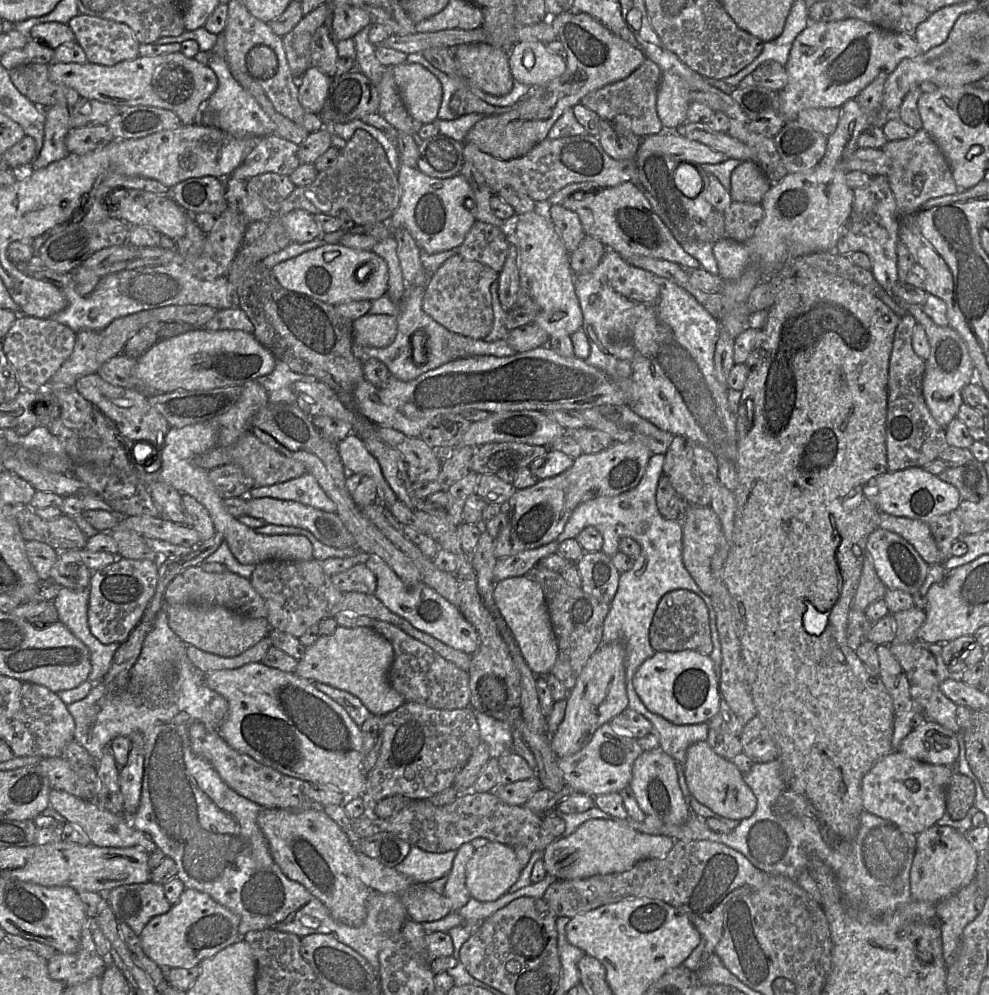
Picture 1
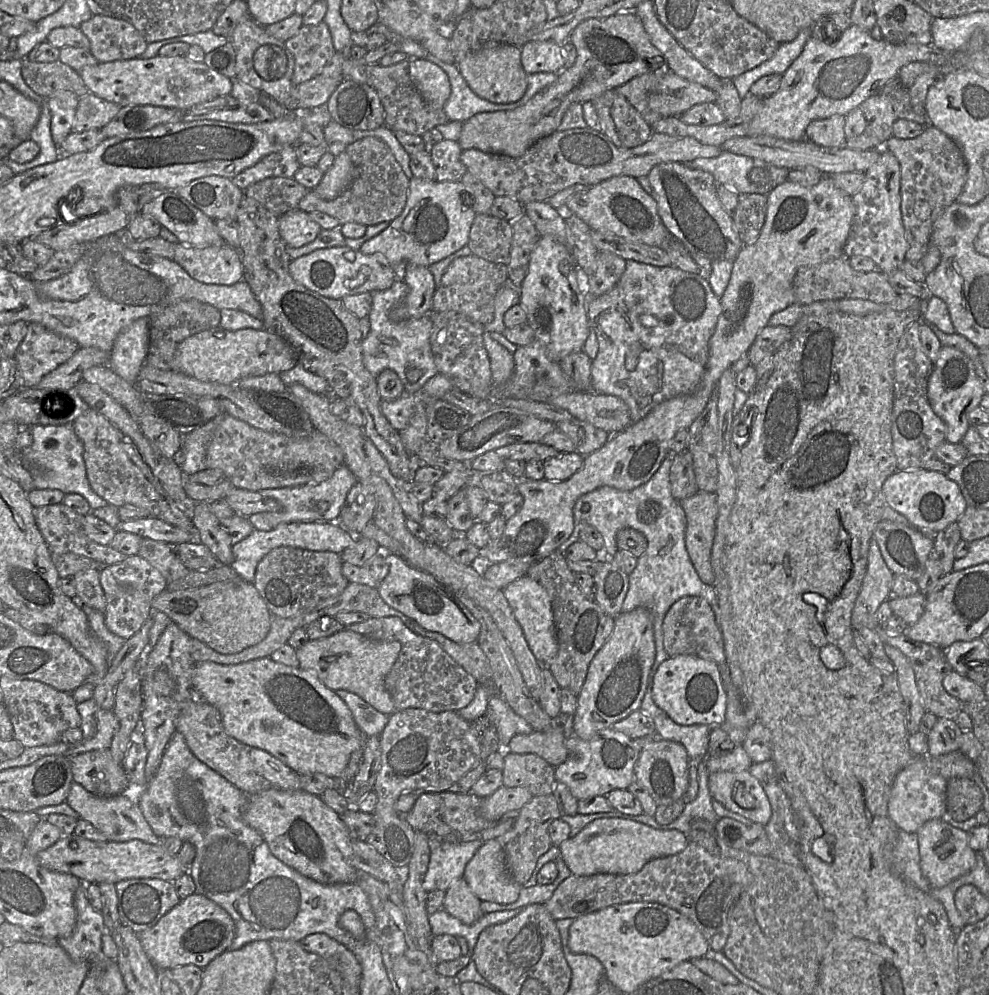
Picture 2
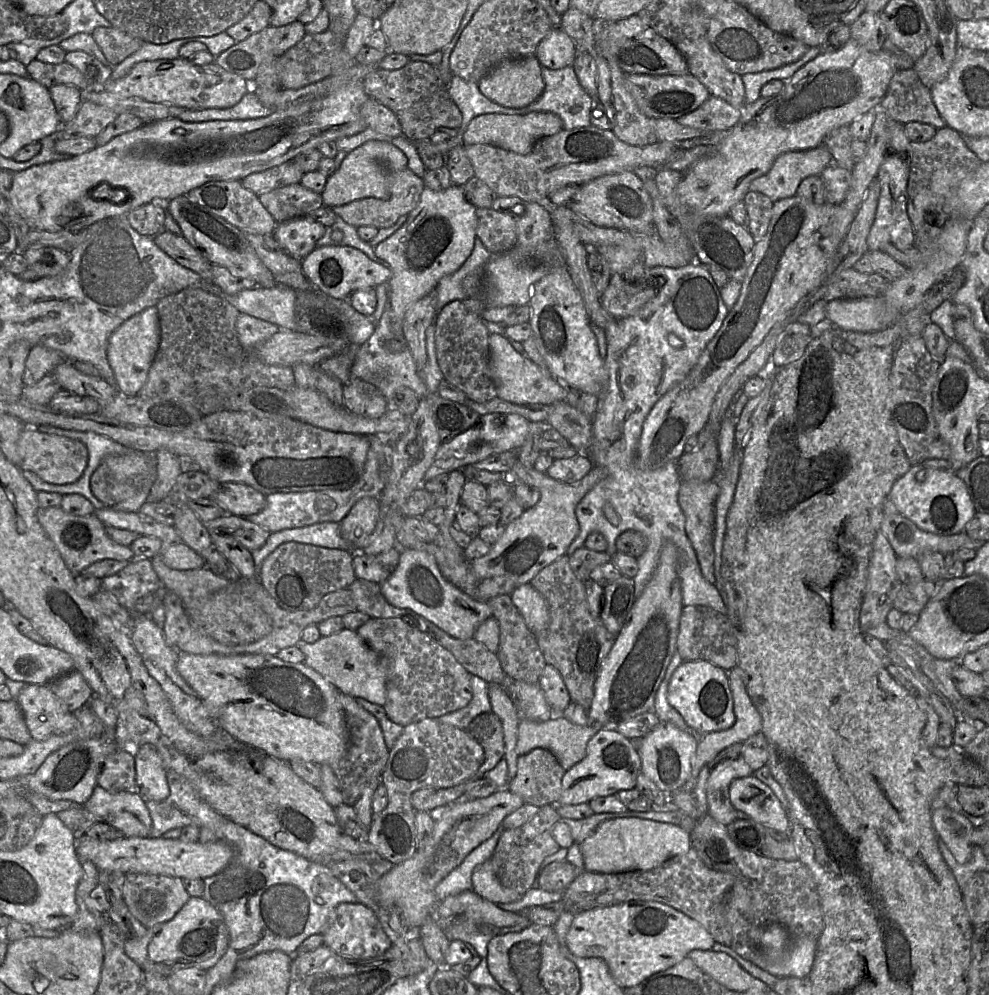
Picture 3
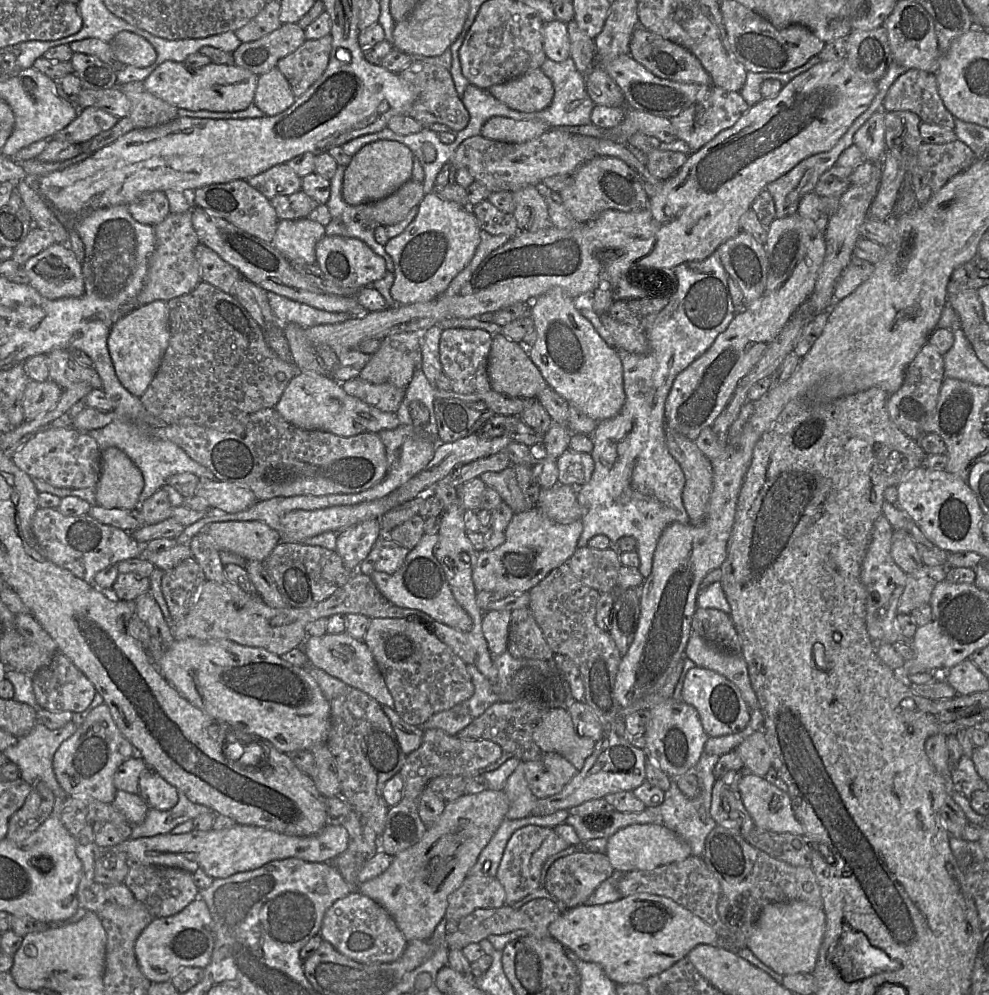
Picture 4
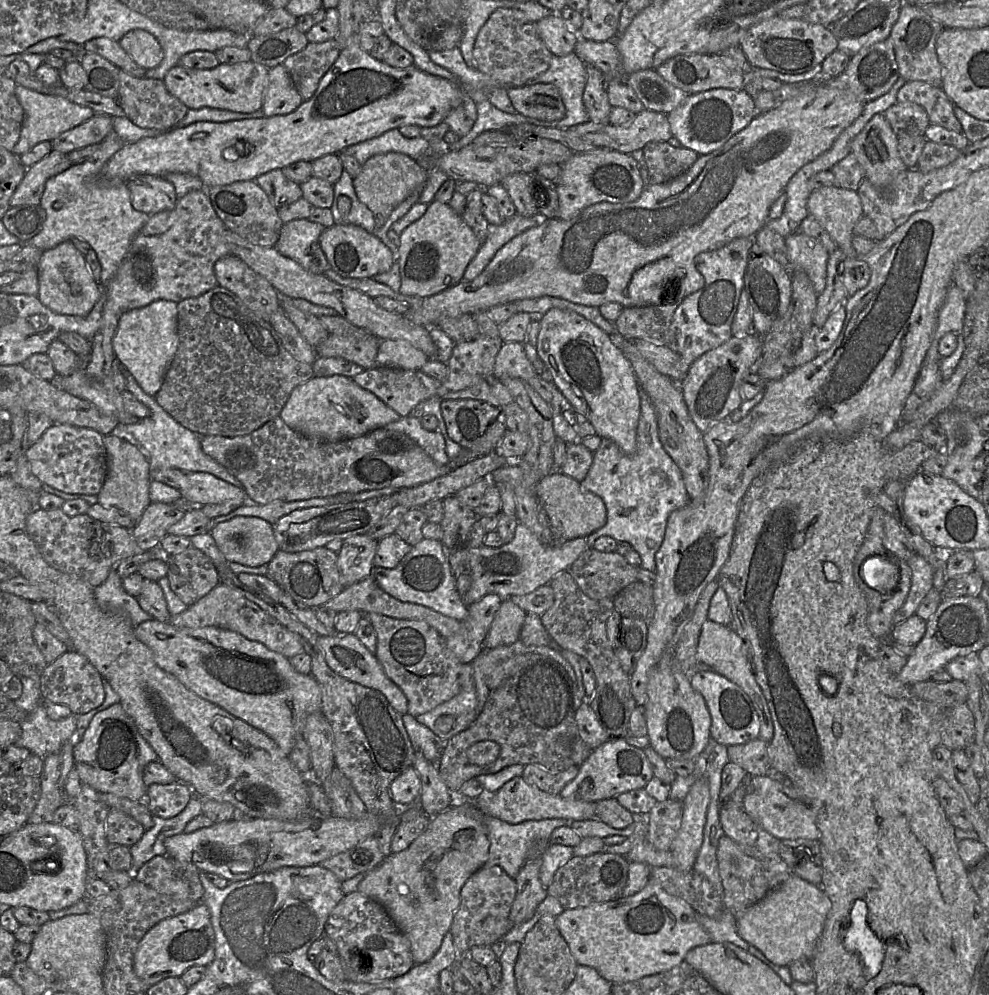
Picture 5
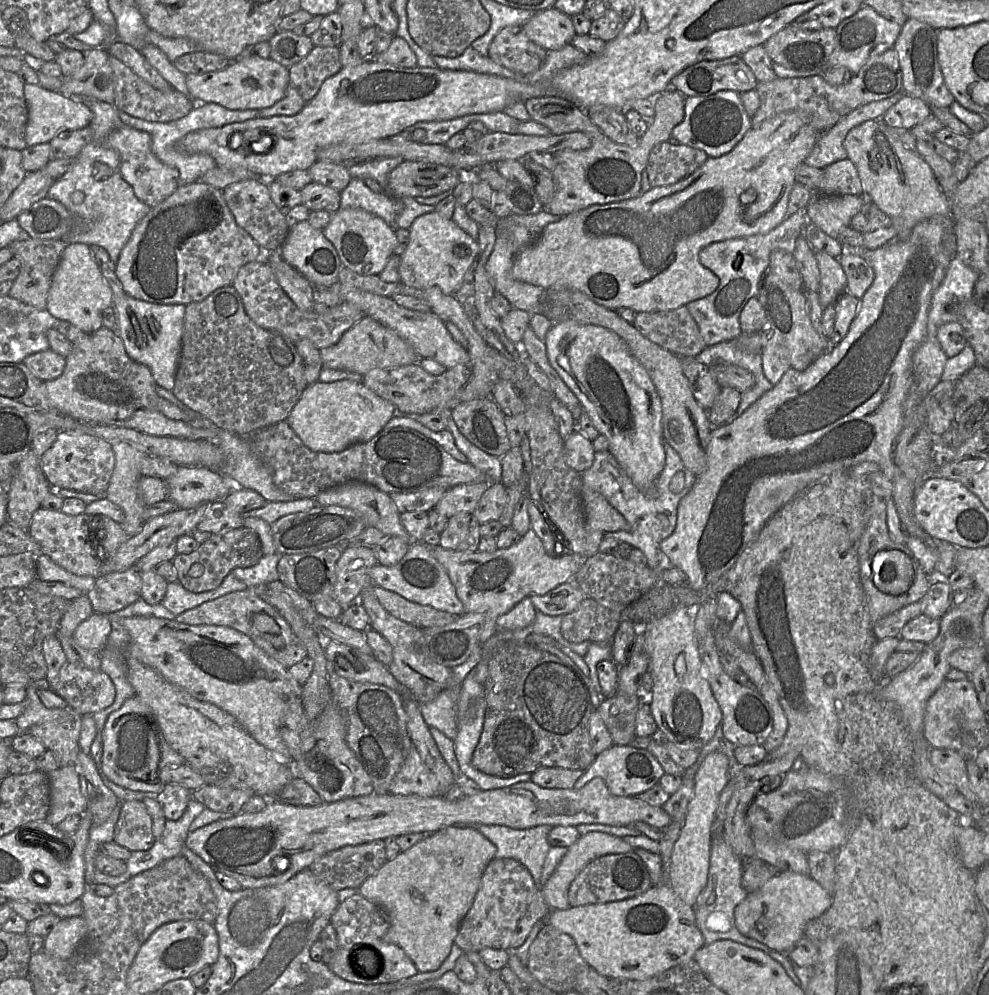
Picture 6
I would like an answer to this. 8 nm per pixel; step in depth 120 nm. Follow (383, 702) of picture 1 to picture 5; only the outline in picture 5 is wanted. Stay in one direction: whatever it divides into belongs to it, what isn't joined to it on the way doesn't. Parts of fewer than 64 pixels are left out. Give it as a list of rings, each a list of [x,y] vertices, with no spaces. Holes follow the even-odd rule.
[[[353,633],[318,636],[318,645],[323,651],[328,666],[340,676],[381,692],[390,705],[401,715],[408,711],[408,701],[402,690],[385,674],[382,665]]]

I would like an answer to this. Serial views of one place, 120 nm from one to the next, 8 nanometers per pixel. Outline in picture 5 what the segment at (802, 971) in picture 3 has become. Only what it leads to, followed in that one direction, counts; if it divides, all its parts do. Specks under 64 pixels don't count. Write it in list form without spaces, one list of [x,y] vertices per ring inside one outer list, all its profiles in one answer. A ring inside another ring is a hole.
[[[793,874],[736,917],[737,933],[772,963],[789,966],[791,962],[799,959],[812,959],[829,909],[830,901],[821,887]]]

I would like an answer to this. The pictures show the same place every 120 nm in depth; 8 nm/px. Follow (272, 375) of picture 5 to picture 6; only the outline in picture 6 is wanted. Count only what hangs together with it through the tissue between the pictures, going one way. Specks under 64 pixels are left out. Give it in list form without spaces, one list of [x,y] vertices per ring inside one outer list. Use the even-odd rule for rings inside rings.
[[[221,287],[204,300],[186,305],[181,357],[172,390],[186,408],[208,419],[218,429],[249,436],[286,420],[306,387],[301,358],[295,345],[284,335],[254,323],[234,287]]]

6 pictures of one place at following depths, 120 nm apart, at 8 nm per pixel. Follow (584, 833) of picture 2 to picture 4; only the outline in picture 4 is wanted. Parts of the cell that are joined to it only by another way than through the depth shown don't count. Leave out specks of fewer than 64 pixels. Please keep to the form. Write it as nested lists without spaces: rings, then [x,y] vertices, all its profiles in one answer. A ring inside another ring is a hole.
[[[633,824],[618,830],[610,836],[605,855],[615,872],[651,870],[681,861],[691,855],[689,845],[663,824]]]

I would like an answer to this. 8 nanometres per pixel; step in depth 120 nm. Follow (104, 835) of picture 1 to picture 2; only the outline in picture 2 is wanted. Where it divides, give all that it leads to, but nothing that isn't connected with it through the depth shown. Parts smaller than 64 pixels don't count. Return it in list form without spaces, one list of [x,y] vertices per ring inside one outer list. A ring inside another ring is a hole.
[[[73,782],[65,802],[78,814],[79,819],[89,822],[104,834],[107,841],[128,842],[140,840],[148,844],[160,844],[160,838],[154,834],[143,816],[137,797],[130,795],[99,797]]]

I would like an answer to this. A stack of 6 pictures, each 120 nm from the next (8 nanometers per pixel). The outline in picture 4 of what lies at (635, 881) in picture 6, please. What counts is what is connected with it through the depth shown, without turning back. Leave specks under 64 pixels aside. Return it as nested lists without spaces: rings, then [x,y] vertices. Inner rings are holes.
[[[578,849],[576,853],[562,857],[550,866],[542,887],[560,900],[565,908],[573,909],[585,905],[600,884],[610,878],[614,872],[615,870],[605,854]]]

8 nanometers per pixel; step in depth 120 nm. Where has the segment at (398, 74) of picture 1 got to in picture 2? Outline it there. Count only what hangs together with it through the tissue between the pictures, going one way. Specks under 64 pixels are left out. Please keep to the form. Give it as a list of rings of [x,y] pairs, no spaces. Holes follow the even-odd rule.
[[[418,58],[409,63],[409,74],[423,98],[432,107],[443,109],[451,94],[447,73],[438,65]]]

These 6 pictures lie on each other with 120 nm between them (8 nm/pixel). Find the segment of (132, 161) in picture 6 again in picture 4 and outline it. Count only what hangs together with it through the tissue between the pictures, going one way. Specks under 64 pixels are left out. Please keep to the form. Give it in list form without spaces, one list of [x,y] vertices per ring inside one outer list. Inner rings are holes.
[[[153,191],[131,202],[128,211],[137,222],[155,226],[170,214],[169,201],[165,192]]]

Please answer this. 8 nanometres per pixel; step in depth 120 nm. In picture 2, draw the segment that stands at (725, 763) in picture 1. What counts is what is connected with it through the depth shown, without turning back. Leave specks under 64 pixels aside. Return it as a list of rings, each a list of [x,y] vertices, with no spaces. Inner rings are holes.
[[[748,771],[709,773],[707,785],[712,801],[720,803],[727,810],[747,818],[752,823],[758,823],[763,826],[769,821],[771,807],[767,796],[757,779],[751,776]]]

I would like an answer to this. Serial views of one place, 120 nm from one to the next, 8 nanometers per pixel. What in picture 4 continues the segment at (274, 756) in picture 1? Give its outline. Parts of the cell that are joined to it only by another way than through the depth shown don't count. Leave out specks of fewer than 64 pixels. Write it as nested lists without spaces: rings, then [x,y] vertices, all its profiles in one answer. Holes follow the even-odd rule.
[[[197,638],[175,640],[155,665],[192,705],[218,723],[229,724],[243,733],[269,741],[280,752],[289,754],[296,750],[311,750],[316,745],[327,743],[330,705],[306,667],[292,665],[263,648],[243,646],[223,639]]]

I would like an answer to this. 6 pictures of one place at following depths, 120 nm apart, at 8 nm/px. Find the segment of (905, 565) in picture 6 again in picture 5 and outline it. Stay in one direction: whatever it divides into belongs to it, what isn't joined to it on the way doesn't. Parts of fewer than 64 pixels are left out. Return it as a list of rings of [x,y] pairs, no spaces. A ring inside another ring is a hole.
[[[873,555],[864,561],[862,576],[871,588],[881,593],[888,593],[897,587],[900,570],[898,565],[891,559]]]

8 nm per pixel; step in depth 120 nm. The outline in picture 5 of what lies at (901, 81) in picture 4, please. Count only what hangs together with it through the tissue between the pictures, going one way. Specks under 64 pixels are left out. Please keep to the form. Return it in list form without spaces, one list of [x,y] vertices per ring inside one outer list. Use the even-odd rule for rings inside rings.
[[[906,81],[897,93],[897,103],[904,102],[922,106],[928,114],[930,124],[962,132],[962,125],[955,116],[954,104],[941,87],[924,81]]]

